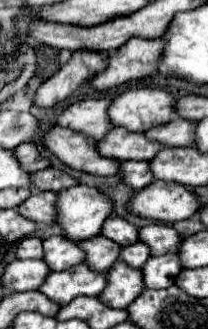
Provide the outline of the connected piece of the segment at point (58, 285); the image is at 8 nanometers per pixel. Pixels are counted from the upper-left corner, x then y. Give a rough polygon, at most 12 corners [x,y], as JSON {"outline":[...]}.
{"outline":[[86,263],[52,271],[38,291],[68,305],[78,295],[100,295],[106,273]]}

